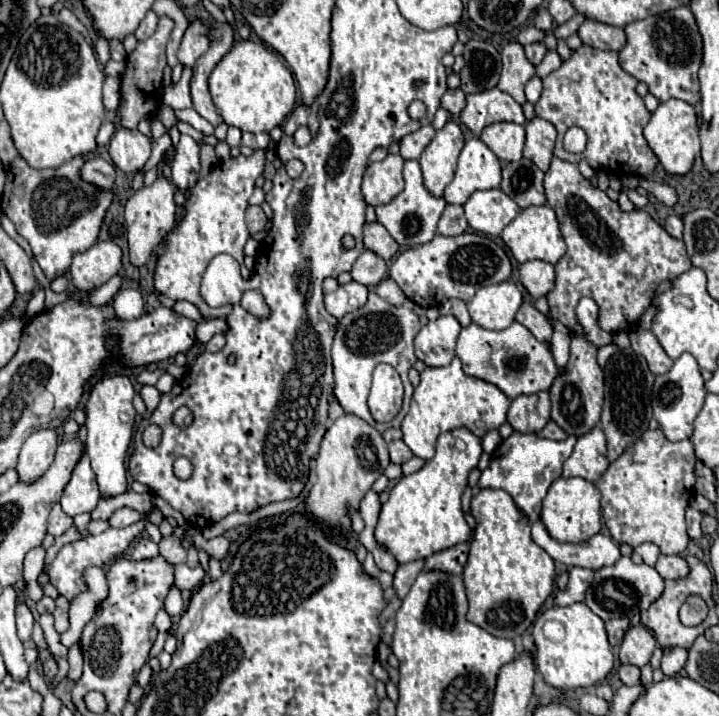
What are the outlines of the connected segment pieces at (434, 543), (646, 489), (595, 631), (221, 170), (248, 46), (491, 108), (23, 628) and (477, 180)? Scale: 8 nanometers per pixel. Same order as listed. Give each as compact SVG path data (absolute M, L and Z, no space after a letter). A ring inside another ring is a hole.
M469 428L443 432L437 440L435 456L415 474L401 476L391 488L389 500L379 512L375 538L397 558L399 564L427 558L471 538L471 528L467 526L461 510L461 494L467 486L467 476L477 466L481 454L481 438Z
M647 430L611 462L595 484L603 494L603 522L613 540L633 548L643 542L653 542L663 554L681 554L689 544L685 510L693 494L695 462L697 458L691 440L669 442L661 430Z
M575 602L573 606L553 606L543 612L533 626L535 640L535 666L541 672L543 680L559 690L575 690L583 686L593 686L605 680L613 668L613 652L607 642L605 626L599 616L595 616L585 602ZM547 620L557 620L565 628L565 638L561 642L551 642L543 634L543 624Z
M255 150L253 156L237 156L213 166L213 170L201 178L183 204L183 218L165 234L165 250L163 256L155 262L153 286L159 294L169 296L171 300L187 300L195 304L205 318L227 318L231 306L211 308L201 300L199 284L201 276L217 254L231 254L241 266L243 278L247 280L251 272L243 264L243 246L249 240L249 230L245 226L245 210L249 206L249 198L255 188L255 178L263 174L265 165L265 150Z
M239 40L233 50L223 56L209 76L209 90L223 120L229 126L253 134L271 132L275 126L281 126L293 112L297 100L293 74L280 55L249 40Z
M491 88L479 94L467 96L467 106L461 112L461 122L473 132L481 134L481 130L495 122L515 122L525 124L525 116L521 106L499 88Z
M19 602L15 616L17 616L17 634L25 642L31 638L31 632L33 632L33 614L25 602Z
M471 138L459 154L455 178L447 184L443 198L447 204L465 204L473 192L499 188L499 184L499 158L479 138Z

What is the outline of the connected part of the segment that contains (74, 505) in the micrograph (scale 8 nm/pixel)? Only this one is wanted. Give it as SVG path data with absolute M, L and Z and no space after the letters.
M83 454L83 458L79 460L79 464L73 470L73 476L71 476L67 488L63 490L59 504L65 510L65 514L69 514L73 518L77 514L93 512L97 502L99 502L97 480L93 478L93 470L91 470L87 454Z

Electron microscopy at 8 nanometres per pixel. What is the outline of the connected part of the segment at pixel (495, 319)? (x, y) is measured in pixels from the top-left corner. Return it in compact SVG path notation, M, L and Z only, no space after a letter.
M505 280L493 286L481 286L481 290L477 290L467 306L471 320L477 326L489 330L503 330L515 320L521 302L523 296L519 288L511 280Z

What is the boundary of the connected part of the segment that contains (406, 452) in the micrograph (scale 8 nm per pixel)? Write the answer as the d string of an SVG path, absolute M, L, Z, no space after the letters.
M403 440L389 442L389 454L391 454L391 462L395 462L395 464L403 464L405 460L409 460L413 456L413 452L407 448L407 444Z

